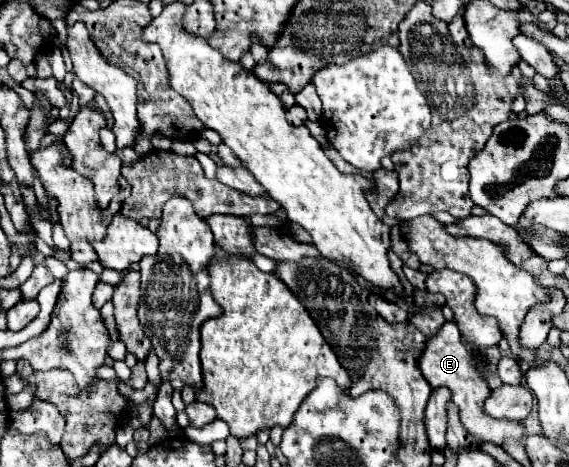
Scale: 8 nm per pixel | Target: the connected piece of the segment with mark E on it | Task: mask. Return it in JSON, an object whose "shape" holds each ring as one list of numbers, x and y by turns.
{"shape":[[445,322,431,338,427,338,425,348,417,360,417,366,433,388,447,386,451,390,451,400,459,408,459,418,461,418,463,426,473,434,477,444,493,442,493,444,501,446,501,440,505,440,505,436,513,436,515,440,521,438,521,434,523,434,521,424,505,424,505,420,489,420,485,416,485,412,481,412,481,404,483,404,485,396,489,396,491,390,489,390,485,378,481,376,481,372,477,370,471,354,463,346,461,334,459,334,459,328,455,322]]}

